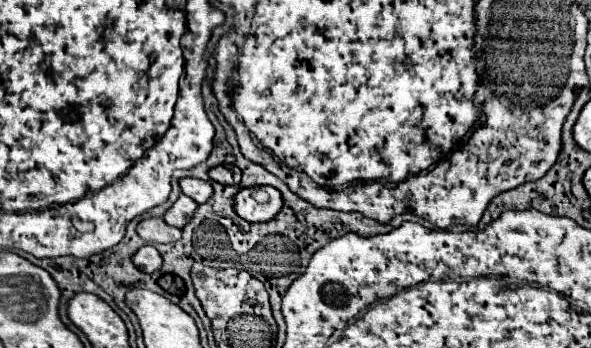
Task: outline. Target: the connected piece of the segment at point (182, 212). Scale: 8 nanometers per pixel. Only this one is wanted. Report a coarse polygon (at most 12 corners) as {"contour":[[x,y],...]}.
{"contour":[[186,195],[164,213],[164,221],[182,229],[194,215],[196,201]]}

